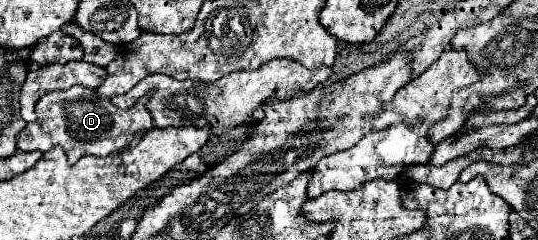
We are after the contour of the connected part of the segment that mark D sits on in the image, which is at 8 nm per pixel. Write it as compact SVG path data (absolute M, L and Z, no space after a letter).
M84 86L48 92L34 106L38 120L26 124L26 128L18 134L18 148L22 152L46 152L52 146L62 146L68 162L76 162L80 156L108 156L120 152L124 146L128 146L128 142L132 142L136 132L150 130L154 126L146 108L148 98L152 98L152 90L138 98L132 108L122 110L106 98L98 98L94 90Z

